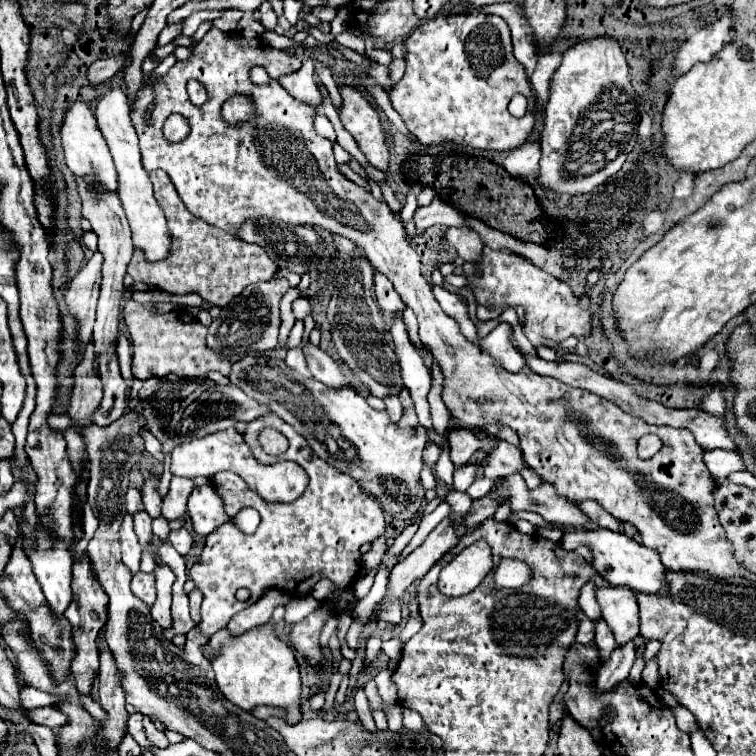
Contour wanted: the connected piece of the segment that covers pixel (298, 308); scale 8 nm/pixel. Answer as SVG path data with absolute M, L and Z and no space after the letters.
M298 298L298 300L294 300L294 304L292 304L292 312L294 312L296 320L304 322L304 320L306 320L306 316L310 316L310 314L312 314L310 300L308 300L308 298Z

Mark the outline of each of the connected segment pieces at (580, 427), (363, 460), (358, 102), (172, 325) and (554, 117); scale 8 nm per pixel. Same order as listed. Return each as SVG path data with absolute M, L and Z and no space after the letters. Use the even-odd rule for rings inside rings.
M212 28L192 50L192 56L188 60L176 62L150 88L150 98L154 102L150 124L146 124L142 118L146 112L146 84L144 88L140 88L140 94L136 94L132 102L130 118L140 138L144 168L148 172L158 168L164 170L170 176L172 184L176 186L178 196L194 216L204 218L210 226L216 226L230 234L234 234L246 218L268 216L292 224L322 226L332 234L356 242L366 252L372 266L394 284L394 290L400 294L402 302L410 306L418 316L420 340L432 352L434 360L438 362L444 374L442 400L450 410L450 414L458 420L458 424L470 430L488 424L510 426L520 436L520 450L524 464L532 468L542 482L552 484L558 496L564 496L574 504L582 500L596 500L608 514L616 516L620 522L632 524L642 536L642 544L660 552L660 560L668 570L708 572L718 578L740 576L742 568L732 556L726 532L720 526L718 514L714 512L716 482L708 472L706 464L702 462L702 448L696 444L692 432L670 426L652 426L642 418L622 412L622 408L618 408L616 404L588 390L572 388L556 378L536 376L530 368L522 368L520 372L512 374L506 368L502 368L502 364L496 362L490 354L486 354L480 348L480 342L470 342L460 332L456 320L444 314L438 300L434 298L430 282L420 272L420 258L410 248L402 224L394 218L394 214L384 202L376 200L366 188L356 186L344 174L340 174L338 164L334 160L332 142L314 130L316 108L292 98L288 90L282 88L282 84L278 82L282 76L298 72L300 66L302 62L296 56L288 56L282 50L272 48L262 38L246 40L240 32L226 34L218 28ZM254 66L266 68L270 76L268 84L254 84L250 80L250 70ZM192 78L202 82L208 92L208 100L202 106L194 106L188 100L186 82ZM234 94L244 94L256 104L256 120L248 120L248 124L236 124L236 126L224 122L224 118L220 116L220 108ZM170 114L184 116L190 126L190 134L180 142L168 142L162 136L162 126ZM644 434L656 434L662 440L660 452L654 454L650 460L640 460L636 454L638 438L642 438Z
M308 380L308 384L304 384L304 388L300 388L300 386L292 388L290 382L286 386L276 386L268 392L258 392L256 400L266 402L274 414L284 418L290 426L294 426L294 430L308 440L310 448L322 460L326 460L328 464L332 464L340 472L356 478L356 482L362 486L362 490L366 494L374 496L384 506L386 514L408 522L414 516L418 516L424 508L424 486L420 480L420 468L422 468L422 450L426 444L426 428L416 420L414 404L410 400L408 390L402 390L400 398L402 398L404 414L402 414L402 420L398 424L392 424L388 420L386 410L378 412L378 410L370 408L368 402L354 388L326 390L326 386L322 382L316 382L316 380Z
M342 86L340 94L344 100L340 108L340 120L344 128L354 136L366 160L374 168L384 172L388 168L388 146L378 112L366 102L366 96L356 88Z
M128 300L124 304L124 322L128 326L134 358L132 358L132 374L138 380L148 378L166 378L170 374L188 380L206 380L208 372L218 370L224 376L230 376L232 364L222 360L214 350L206 348L206 332L208 328L198 322L196 316L186 312L152 312L152 304L138 304Z
M612 38L584 40L564 52L562 64L550 80L550 98L544 108L546 120L540 136L542 156L540 170L536 176L540 188L544 188L546 192L554 192L556 196L588 194L622 168L626 156L636 146L636 128L640 122L640 108L628 72L630 68L626 64L626 58L618 42Z

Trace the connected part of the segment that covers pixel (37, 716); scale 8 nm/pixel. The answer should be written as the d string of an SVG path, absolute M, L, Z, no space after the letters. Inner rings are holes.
M56 706L30 710L28 716L30 716L36 724L42 724L42 726L48 726L48 728L60 728L62 724L68 724L68 718L66 718Z

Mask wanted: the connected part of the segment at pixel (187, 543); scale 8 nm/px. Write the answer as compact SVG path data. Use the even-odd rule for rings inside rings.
M180 528L180 530L172 530L170 536L168 536L168 544L174 546L182 556L186 556L194 544L194 538L192 534L186 530L186 528Z

